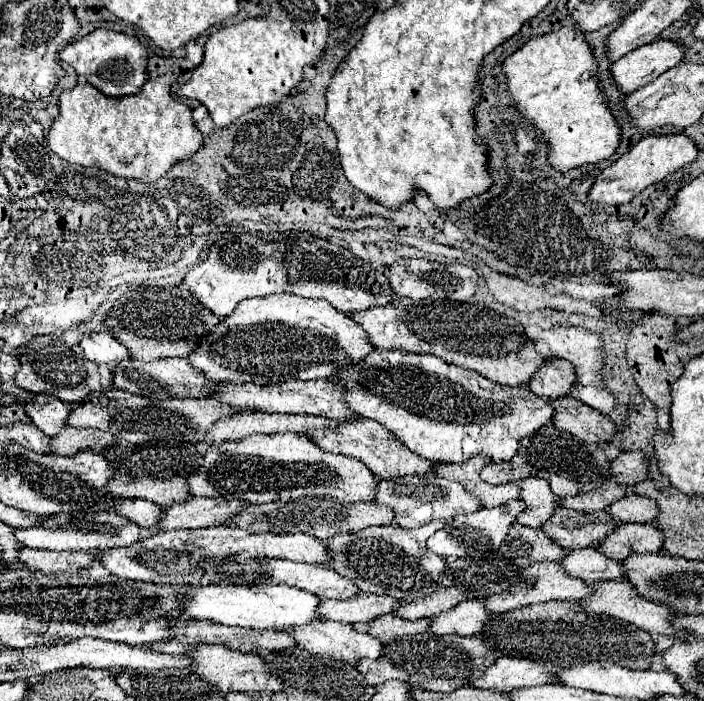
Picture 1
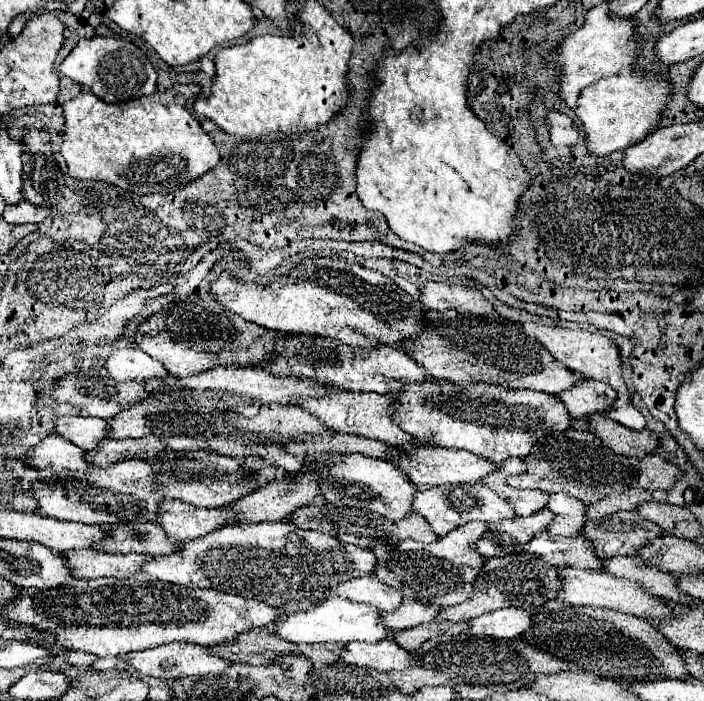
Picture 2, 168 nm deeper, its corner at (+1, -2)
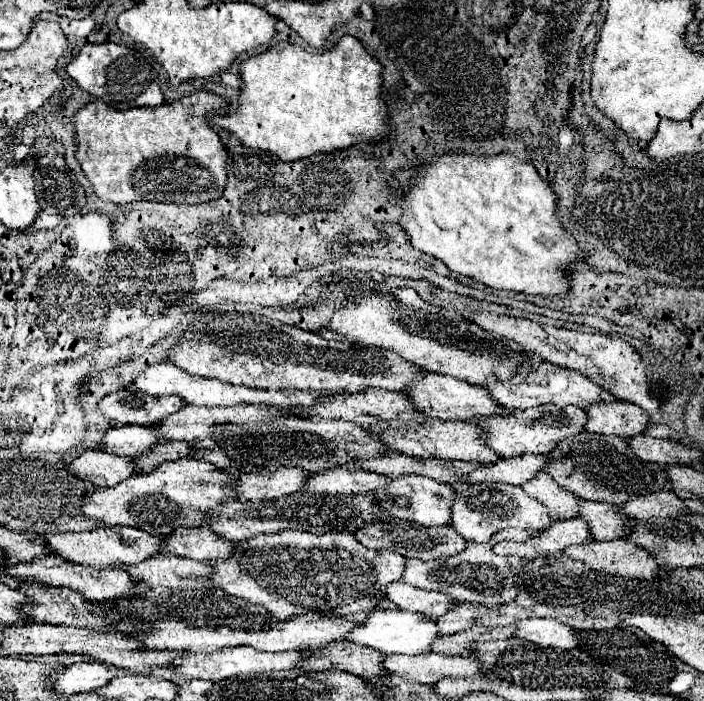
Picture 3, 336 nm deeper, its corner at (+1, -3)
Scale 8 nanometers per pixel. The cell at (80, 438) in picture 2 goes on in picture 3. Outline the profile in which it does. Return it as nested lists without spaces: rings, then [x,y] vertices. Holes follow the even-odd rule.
[[[112,425],[104,431],[104,451],[112,451],[114,455],[128,455],[136,457],[138,453],[154,447],[160,439],[150,427],[136,427],[136,425]]]

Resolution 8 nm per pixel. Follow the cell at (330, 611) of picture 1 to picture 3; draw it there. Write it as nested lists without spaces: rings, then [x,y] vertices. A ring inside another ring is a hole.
[[[458,603],[458,607],[452,607],[452,611],[448,611],[448,615],[436,617],[436,627],[440,627],[442,635],[458,633],[462,629],[470,629],[472,621],[484,613],[486,613],[486,607],[482,607],[482,605]]]

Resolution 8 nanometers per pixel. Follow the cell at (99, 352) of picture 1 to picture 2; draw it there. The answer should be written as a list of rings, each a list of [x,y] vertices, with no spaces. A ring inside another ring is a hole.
[[[122,348],[116,350],[106,364],[106,370],[112,374],[114,380],[126,382],[126,380],[152,380],[152,378],[168,378],[168,370],[162,366],[162,362],[150,358],[140,348]]]

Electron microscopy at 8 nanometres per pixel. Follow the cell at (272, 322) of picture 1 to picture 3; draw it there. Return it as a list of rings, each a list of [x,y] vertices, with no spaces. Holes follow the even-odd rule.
[[[430,371],[428,375],[424,375],[424,379],[420,379],[420,387],[416,387],[416,391],[404,391],[404,395],[408,395],[408,399],[412,399],[412,403],[416,403],[420,411],[424,411],[424,415],[448,421],[470,421],[474,415],[486,417],[508,413],[494,399],[490,399],[482,387],[472,387],[470,383],[464,383],[460,379],[452,379],[448,375],[436,375]]]

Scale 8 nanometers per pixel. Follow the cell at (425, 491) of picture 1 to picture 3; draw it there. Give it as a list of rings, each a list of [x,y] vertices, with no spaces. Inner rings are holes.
[[[474,483],[466,485],[462,491],[456,491],[456,503],[452,503],[452,519],[450,519],[450,527],[458,531],[468,543],[488,541],[492,533],[506,527],[524,529],[532,533],[546,529],[550,523],[552,521],[544,505],[528,497],[520,487],[504,483]]]

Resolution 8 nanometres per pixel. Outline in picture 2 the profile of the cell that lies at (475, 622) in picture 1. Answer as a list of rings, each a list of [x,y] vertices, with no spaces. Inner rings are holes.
[[[504,608],[496,612],[482,614],[482,618],[470,620],[470,630],[476,636],[492,636],[492,638],[516,638],[532,628],[532,616],[528,610]]]

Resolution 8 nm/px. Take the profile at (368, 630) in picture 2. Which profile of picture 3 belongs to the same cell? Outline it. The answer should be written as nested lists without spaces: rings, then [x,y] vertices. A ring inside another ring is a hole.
[[[376,609],[376,611],[366,613],[364,621],[356,623],[356,627],[346,635],[346,641],[364,645],[364,647],[372,647],[380,653],[416,655],[416,653],[430,651],[430,643],[438,635],[440,633],[436,631],[434,621],[420,613],[410,613],[410,611],[400,611],[400,609]]]

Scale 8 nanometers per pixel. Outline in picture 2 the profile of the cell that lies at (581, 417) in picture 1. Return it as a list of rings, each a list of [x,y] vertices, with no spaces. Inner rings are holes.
[[[592,418],[592,422],[588,424],[590,424],[588,430],[596,432],[610,450],[616,450],[616,454],[644,458],[660,448],[660,436],[656,432],[650,430],[636,432],[610,418]]]

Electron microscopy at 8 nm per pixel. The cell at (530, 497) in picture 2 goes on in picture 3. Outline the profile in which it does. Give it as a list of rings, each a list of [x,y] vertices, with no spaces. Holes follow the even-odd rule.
[[[540,471],[540,475],[536,475],[536,479],[524,483],[522,489],[524,489],[524,493],[532,495],[534,499],[540,499],[540,503],[544,503],[544,507],[548,507],[552,521],[570,519],[570,517],[578,515],[578,497],[560,489],[542,471]]]

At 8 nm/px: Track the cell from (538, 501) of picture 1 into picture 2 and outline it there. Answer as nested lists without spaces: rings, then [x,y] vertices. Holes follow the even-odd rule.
[[[550,494],[548,508],[558,514],[556,522],[548,528],[556,536],[578,536],[586,526],[586,504],[568,494]]]

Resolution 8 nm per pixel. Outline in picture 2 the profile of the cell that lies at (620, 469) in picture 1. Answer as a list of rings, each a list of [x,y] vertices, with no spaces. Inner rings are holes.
[[[652,454],[640,460],[640,470],[638,470],[640,488],[670,490],[678,476],[680,476],[680,470],[672,462],[662,460],[658,454]]]

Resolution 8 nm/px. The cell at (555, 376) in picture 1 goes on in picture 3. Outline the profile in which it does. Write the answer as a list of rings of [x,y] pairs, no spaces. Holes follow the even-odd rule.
[[[600,401],[596,407],[584,409],[588,415],[586,431],[602,433],[602,435],[618,435],[622,439],[630,439],[642,433],[648,425],[648,415],[628,401]]]

